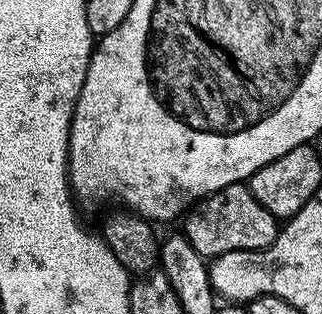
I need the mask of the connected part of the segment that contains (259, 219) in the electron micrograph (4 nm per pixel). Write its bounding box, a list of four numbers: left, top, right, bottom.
[182,182,278,257]

